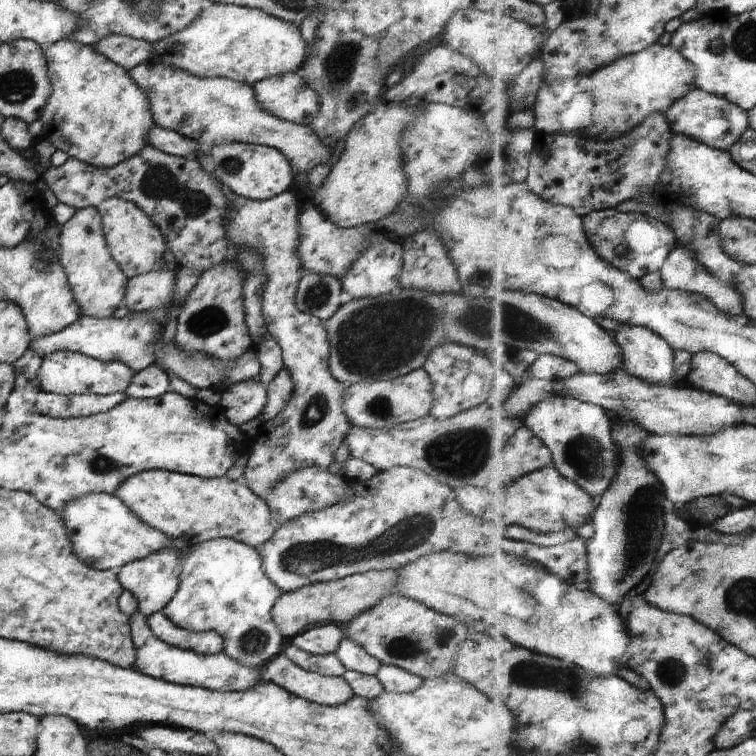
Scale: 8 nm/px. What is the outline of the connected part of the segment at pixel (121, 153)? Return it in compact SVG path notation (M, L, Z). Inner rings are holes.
M73 40L55 42L43 53L47 64L52 92L39 118L44 125L43 138L52 142L56 150L95 167L110 168L140 154L149 146L148 139L154 128L149 100L143 90L128 76L127 70L103 54L94 52L91 45Z

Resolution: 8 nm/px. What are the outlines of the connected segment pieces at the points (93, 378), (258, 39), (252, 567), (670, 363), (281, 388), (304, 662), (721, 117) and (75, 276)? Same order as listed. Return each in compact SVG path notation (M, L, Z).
M56 351L42 359L36 381L39 383L41 390L47 393L56 393L64 396L84 394L109 395L117 392L123 393L130 386L134 374L134 370L130 370L122 362L102 362L82 353Z
M212 3L184 30L152 43L150 62L179 68L200 78L226 77L253 85L264 78L299 70L308 50L300 31L299 25L268 16L262 10Z
M229 538L214 539L191 545L182 560L178 590L161 611L188 632L218 632L224 640L222 653L248 668L258 668L282 650L284 637L271 613L282 593L262 572L257 549Z
M621 324L614 335L624 350L624 369L626 371L644 380L650 380L654 384L664 384L664 386L672 386L672 388L678 386L680 376L676 372L676 368L678 368L678 364L676 364L677 351L672 350L673 346L670 346L670 342L666 342L666 339L662 338L657 331L642 325Z
M282 368L278 376L270 382L266 389L267 402L264 404L260 414L264 421L272 420L275 416L278 416L286 408L290 398L292 398L294 382L290 378L290 372L286 368Z
M294 645L288 646L283 653L296 666L325 677L342 677L345 671L345 666L335 654L310 654Z
M699 87L682 98L682 102L676 102L674 110L670 110L666 116L670 118L676 134L694 137L708 146L723 151L729 151L732 146L736 146L746 134L746 130L751 127L750 111L730 102L729 98L712 94Z
M94 207L77 210L59 229L60 266L67 274L73 299L80 306L81 316L90 318L112 317L123 304L127 286L127 276L118 263L110 256L102 230L101 214Z

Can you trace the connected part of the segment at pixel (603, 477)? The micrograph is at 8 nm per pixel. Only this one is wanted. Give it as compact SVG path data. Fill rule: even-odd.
M554 396L552 400L542 400L532 406L524 423L553 451L557 469L582 486L592 498L602 497L612 486L621 464L621 450L614 442L614 426L604 406L573 396Z

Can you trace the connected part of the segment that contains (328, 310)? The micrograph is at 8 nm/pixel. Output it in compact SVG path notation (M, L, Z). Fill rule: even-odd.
M305 272L295 292L298 310L328 320L339 306L352 302L353 298L342 288L339 278L316 272Z

